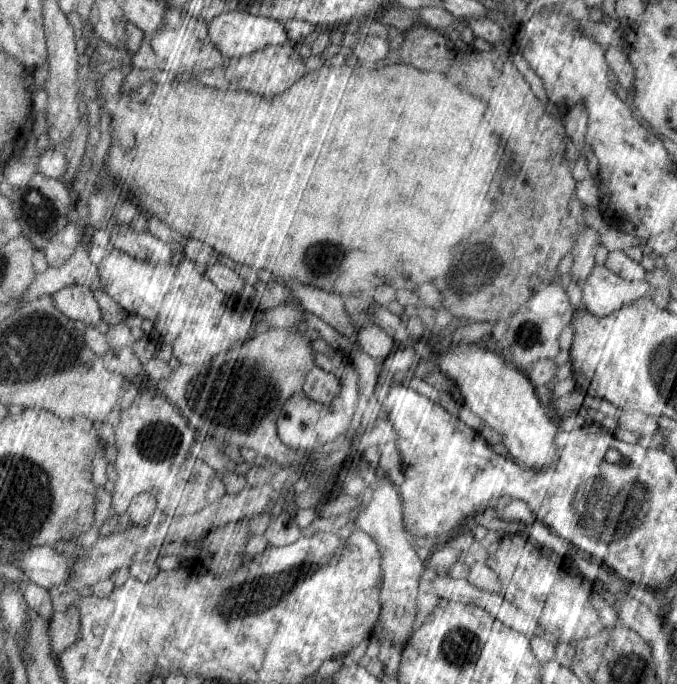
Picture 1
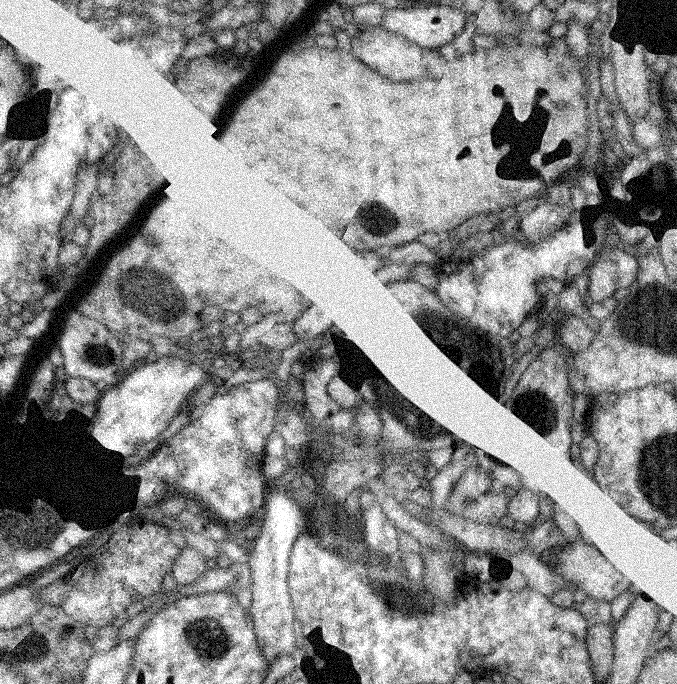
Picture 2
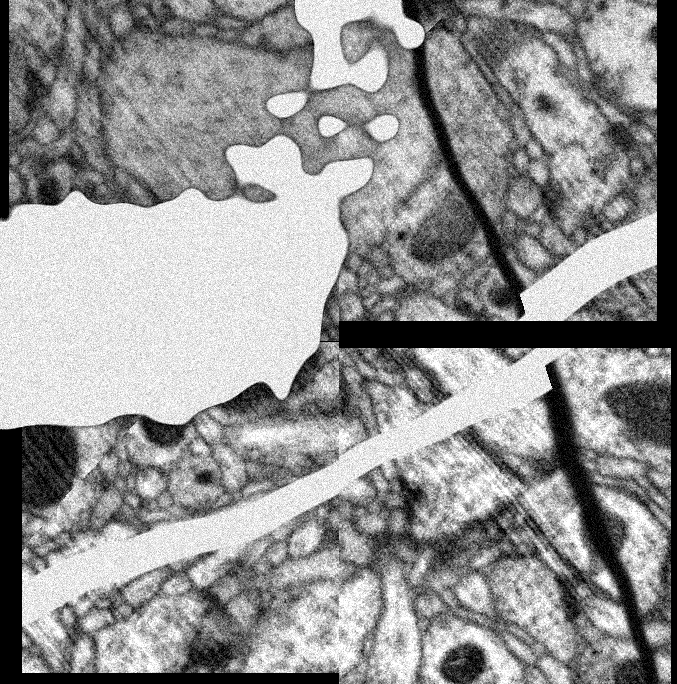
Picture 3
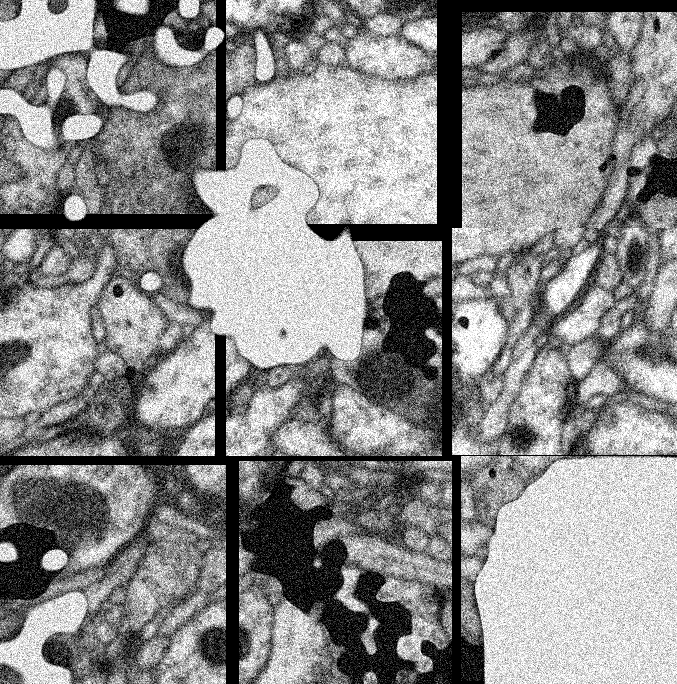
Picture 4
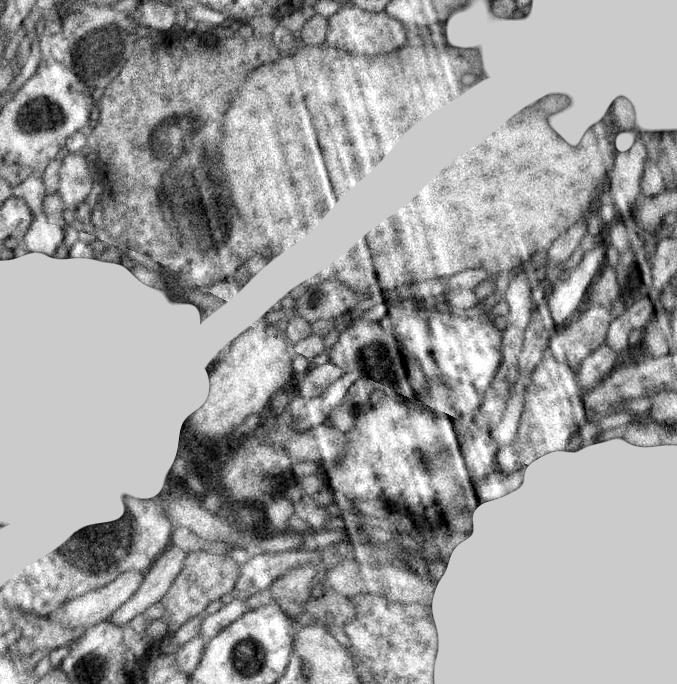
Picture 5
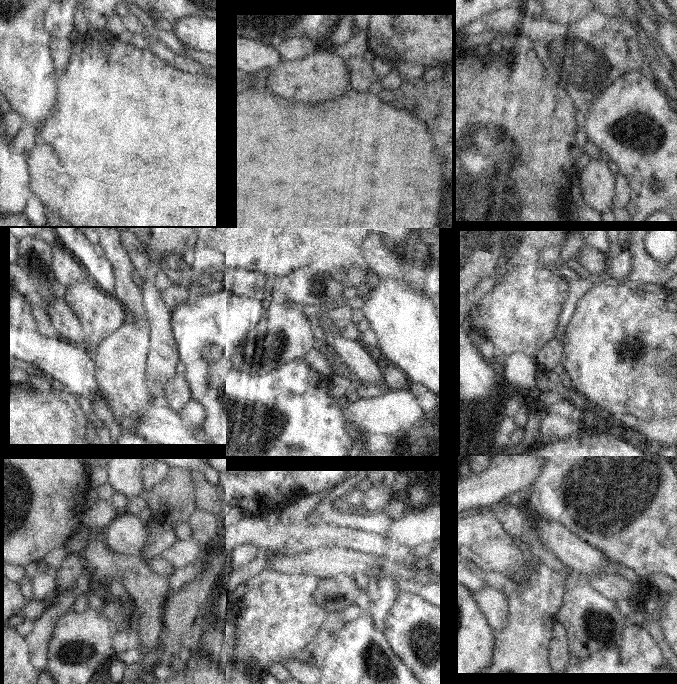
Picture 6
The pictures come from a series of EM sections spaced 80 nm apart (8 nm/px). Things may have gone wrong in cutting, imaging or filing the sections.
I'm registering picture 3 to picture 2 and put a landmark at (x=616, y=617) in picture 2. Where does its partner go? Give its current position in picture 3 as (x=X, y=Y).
(x=69, y=626)

